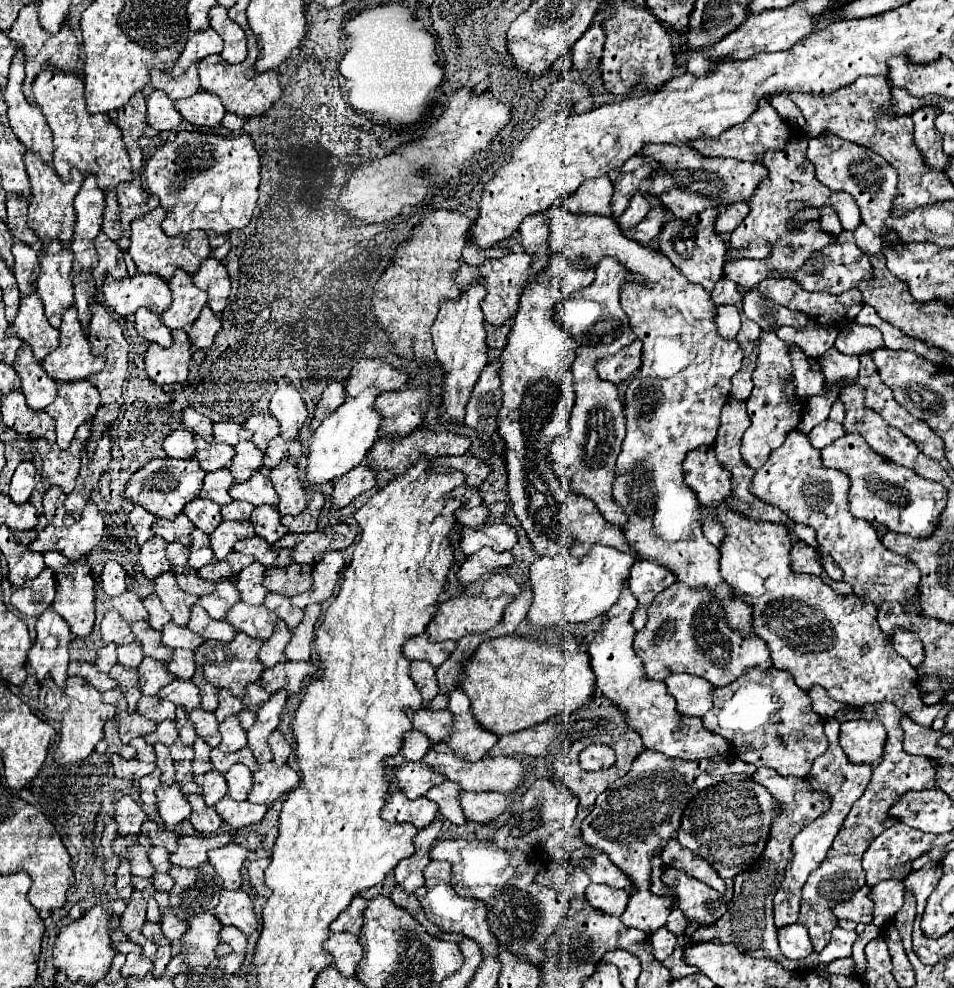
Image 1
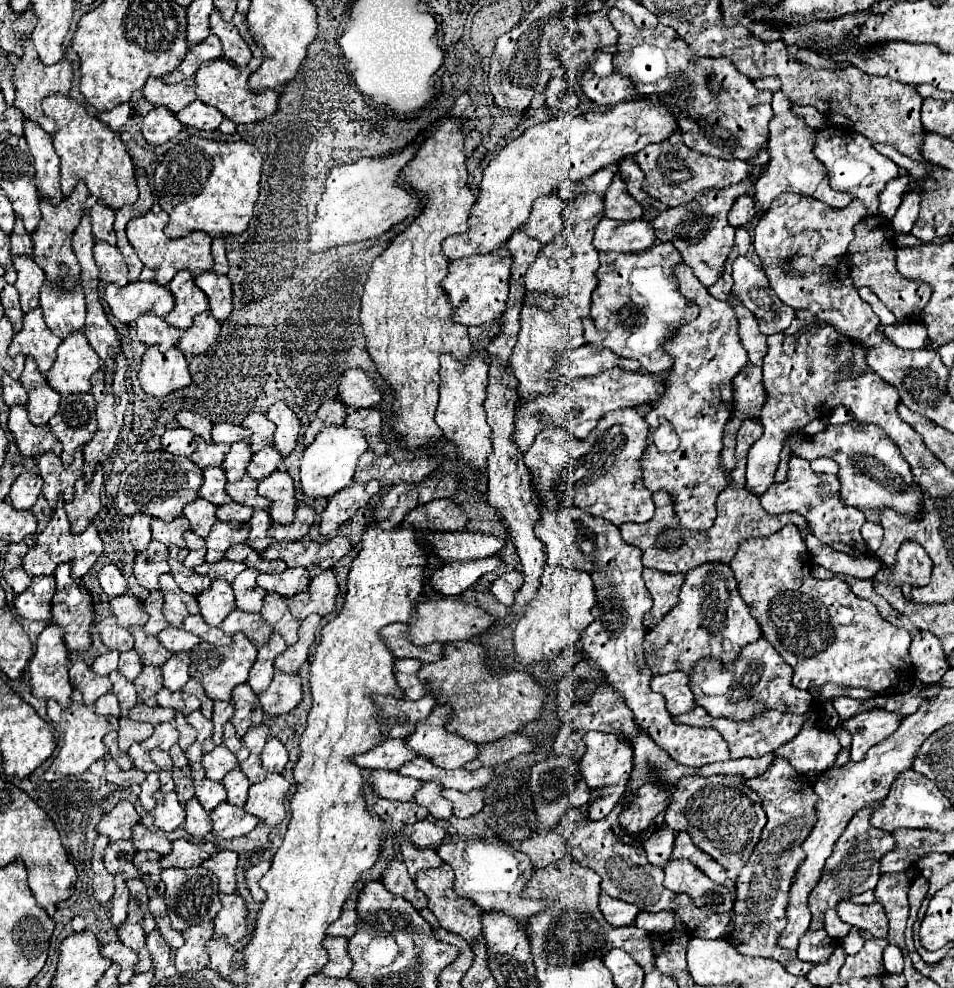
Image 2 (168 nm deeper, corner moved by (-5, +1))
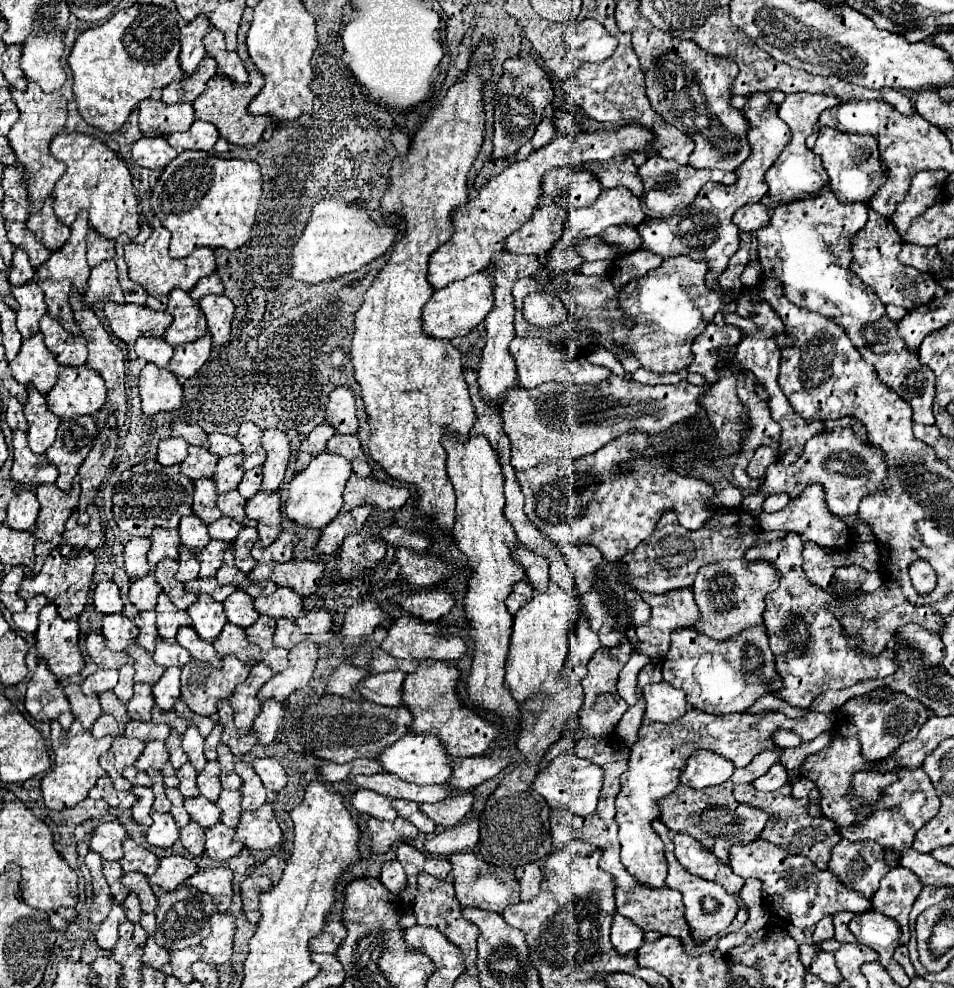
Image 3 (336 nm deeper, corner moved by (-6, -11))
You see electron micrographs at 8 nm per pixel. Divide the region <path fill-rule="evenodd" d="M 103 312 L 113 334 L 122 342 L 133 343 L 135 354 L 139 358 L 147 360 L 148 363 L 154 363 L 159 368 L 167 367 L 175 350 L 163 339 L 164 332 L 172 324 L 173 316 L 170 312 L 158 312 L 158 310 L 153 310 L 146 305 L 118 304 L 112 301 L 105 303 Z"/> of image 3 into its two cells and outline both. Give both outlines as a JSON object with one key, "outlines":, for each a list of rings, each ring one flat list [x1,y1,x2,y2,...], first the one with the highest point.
{"outlines":[[[109,301,103,306,103,312,113,334,125,343,135,343,139,336,163,337,173,320,170,312,131,303]],[[139,336,133,345,135,354,139,358,147,360,148,363,154,363,159,368,167,367,175,350,163,337]]]}

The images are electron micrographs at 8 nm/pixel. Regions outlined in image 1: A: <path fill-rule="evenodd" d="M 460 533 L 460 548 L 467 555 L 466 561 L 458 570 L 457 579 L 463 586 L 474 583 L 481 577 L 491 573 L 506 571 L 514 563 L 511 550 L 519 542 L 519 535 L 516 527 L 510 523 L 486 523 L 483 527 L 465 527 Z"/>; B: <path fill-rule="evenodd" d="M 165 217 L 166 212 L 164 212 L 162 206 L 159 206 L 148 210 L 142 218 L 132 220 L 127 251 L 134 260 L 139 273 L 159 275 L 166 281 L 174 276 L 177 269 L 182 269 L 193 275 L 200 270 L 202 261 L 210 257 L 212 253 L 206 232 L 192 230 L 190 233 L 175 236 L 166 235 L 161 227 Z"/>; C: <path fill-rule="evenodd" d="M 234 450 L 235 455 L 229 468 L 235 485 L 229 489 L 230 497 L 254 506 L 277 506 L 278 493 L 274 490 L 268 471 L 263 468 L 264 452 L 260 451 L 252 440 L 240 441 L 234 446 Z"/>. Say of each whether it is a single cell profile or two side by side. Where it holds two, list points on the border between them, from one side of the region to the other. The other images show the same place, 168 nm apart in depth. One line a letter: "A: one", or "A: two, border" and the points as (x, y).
A: two, border (510, 552), (506, 550), (496, 551), (486, 546), (467, 556)
B: one
C: two, border (263, 470), (259, 469), (247, 480), (235, 483)

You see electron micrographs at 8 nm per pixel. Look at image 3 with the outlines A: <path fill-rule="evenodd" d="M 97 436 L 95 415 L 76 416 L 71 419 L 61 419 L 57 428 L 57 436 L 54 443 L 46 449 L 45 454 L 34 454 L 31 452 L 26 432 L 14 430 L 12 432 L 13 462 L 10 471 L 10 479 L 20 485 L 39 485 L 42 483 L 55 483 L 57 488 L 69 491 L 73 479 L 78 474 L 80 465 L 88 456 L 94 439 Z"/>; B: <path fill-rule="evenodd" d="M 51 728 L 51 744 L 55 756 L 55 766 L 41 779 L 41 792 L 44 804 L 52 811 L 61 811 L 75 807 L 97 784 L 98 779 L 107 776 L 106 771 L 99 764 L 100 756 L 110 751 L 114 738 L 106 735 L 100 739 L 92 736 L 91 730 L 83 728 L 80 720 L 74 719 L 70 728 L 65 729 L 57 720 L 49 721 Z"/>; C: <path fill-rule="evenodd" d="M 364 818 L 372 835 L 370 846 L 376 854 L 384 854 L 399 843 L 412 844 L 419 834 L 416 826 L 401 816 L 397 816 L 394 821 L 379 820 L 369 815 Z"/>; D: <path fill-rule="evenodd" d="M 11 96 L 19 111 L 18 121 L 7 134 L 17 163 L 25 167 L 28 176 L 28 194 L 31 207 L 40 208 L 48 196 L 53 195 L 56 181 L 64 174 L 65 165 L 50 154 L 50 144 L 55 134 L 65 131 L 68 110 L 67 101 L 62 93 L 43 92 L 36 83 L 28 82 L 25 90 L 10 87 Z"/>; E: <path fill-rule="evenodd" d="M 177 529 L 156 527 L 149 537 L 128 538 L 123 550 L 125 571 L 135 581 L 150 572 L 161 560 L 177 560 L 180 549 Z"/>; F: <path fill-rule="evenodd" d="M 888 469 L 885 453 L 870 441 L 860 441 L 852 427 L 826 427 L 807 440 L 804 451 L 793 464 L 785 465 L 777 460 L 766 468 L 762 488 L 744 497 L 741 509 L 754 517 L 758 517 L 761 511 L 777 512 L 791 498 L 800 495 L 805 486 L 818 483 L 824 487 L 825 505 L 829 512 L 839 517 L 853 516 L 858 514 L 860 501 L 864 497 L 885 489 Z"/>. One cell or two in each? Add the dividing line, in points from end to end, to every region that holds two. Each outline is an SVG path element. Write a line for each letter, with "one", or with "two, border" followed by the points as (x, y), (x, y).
A: two, border (45, 454), (58, 472), (54, 480), (55, 482)
B: one
C: one
D: one
E: two, border (149, 536), (150, 546), (146, 558), (152, 565)
F: two, border (791, 497), (785, 491), (771, 494), (762, 502), (761, 510)

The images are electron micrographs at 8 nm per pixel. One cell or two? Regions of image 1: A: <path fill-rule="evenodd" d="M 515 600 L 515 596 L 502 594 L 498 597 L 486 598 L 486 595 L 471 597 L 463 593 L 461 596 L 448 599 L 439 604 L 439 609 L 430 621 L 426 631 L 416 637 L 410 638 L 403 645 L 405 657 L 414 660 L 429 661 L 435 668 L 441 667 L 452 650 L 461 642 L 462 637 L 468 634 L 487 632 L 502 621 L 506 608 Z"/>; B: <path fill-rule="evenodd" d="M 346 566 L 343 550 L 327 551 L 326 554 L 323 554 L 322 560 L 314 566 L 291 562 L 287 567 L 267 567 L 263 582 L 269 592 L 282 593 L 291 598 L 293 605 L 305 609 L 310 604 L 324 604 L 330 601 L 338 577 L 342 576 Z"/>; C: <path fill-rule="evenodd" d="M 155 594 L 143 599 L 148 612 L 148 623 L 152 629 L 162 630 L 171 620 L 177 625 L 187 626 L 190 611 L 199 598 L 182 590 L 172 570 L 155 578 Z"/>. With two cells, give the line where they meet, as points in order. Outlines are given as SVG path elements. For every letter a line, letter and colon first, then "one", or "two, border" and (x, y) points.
A: two, border (425, 631), (431, 640), (452, 640), (456, 642)
B: two, border (313, 566), (311, 570), (312, 582), (309, 587), (304, 592), (298, 593), (291, 598)
C: two, border (155, 593), (163, 606), (172, 619)

